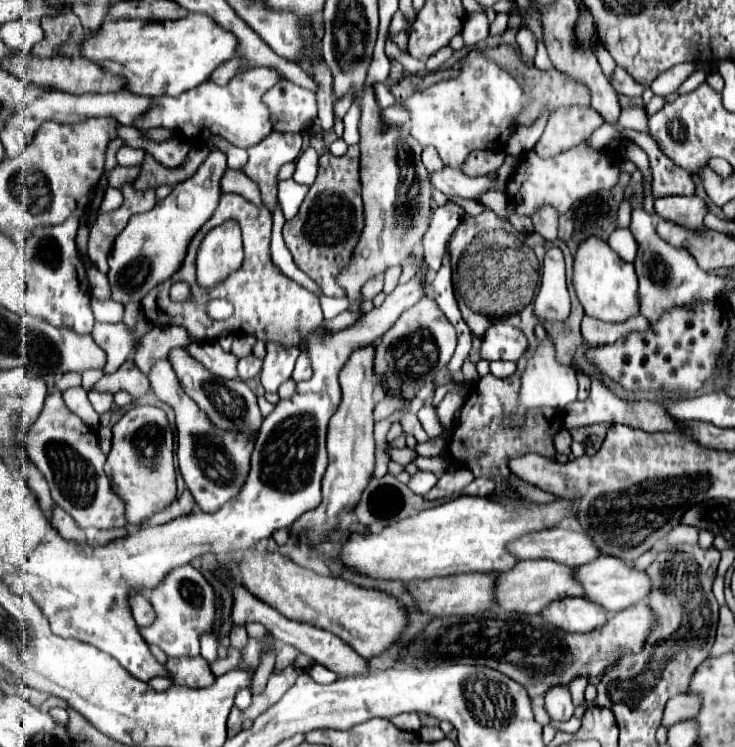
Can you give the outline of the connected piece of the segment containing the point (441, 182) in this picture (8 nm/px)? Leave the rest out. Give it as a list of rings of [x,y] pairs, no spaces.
[[[446,166],[442,170],[430,172],[430,182],[434,188],[438,188],[444,194],[458,194],[464,198],[474,198],[480,192],[490,190],[490,182],[494,176],[498,176],[498,172],[472,178],[472,176],[466,176],[462,170]]]

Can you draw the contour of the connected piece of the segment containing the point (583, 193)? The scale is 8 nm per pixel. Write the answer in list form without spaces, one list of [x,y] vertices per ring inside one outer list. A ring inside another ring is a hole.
[[[586,144],[560,152],[554,158],[538,158],[534,150],[530,150],[520,160],[520,166],[514,172],[514,178],[508,182],[506,196],[516,206],[516,214],[520,216],[532,216],[542,204],[550,204],[562,214],[576,200],[582,200],[592,194],[598,194],[600,190],[612,188],[616,180],[618,180],[616,162],[608,154],[600,156],[598,150],[592,150]]]

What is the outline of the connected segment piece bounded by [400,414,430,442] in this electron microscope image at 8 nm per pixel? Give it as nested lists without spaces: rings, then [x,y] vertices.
[[[404,414],[402,420],[400,420],[400,424],[402,424],[403,433],[405,435],[414,436],[417,442],[426,442],[430,440],[430,436],[426,434],[426,430],[422,428],[420,420],[418,420],[414,414]]]

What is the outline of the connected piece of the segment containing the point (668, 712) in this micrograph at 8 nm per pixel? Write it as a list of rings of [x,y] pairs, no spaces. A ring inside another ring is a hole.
[[[692,692],[680,694],[680,696],[672,698],[672,700],[666,704],[662,724],[670,728],[672,724],[676,724],[676,722],[680,722],[680,720],[686,720],[686,718],[696,716],[696,714],[698,714],[698,710],[700,710],[698,694],[692,694]]]

